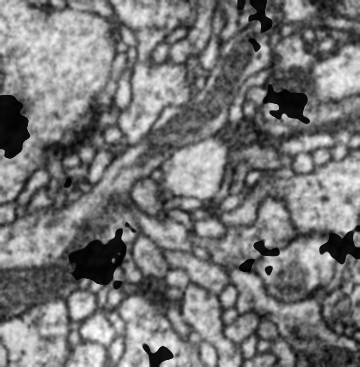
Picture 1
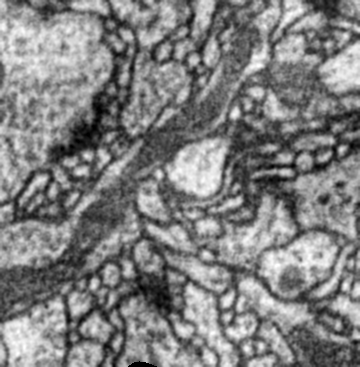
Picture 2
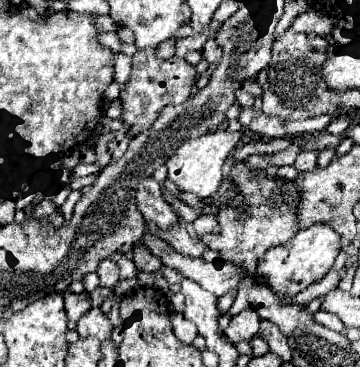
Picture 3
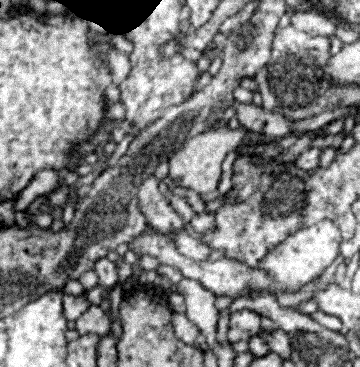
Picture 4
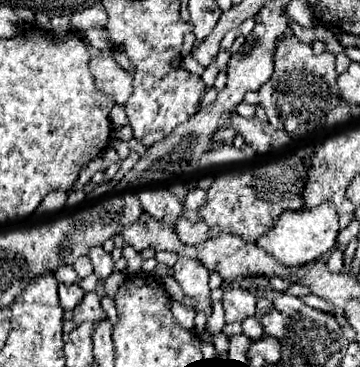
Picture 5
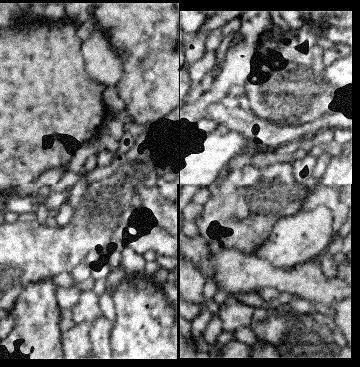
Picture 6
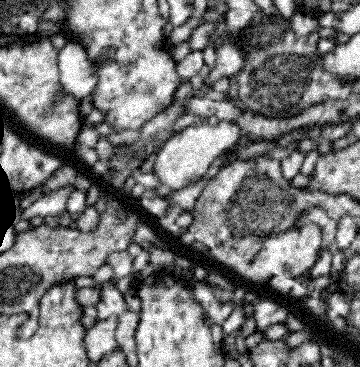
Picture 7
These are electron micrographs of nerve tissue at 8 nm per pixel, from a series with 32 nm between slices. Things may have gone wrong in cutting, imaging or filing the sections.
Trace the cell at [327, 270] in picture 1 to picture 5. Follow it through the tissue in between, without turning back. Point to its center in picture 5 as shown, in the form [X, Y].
[301, 239]

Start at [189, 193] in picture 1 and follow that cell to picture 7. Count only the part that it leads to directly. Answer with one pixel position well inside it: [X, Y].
[184, 159]

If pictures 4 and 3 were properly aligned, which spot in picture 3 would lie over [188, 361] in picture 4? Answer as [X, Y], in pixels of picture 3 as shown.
[188, 361]

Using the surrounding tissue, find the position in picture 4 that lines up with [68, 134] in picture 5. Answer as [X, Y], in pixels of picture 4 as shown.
[62, 114]

